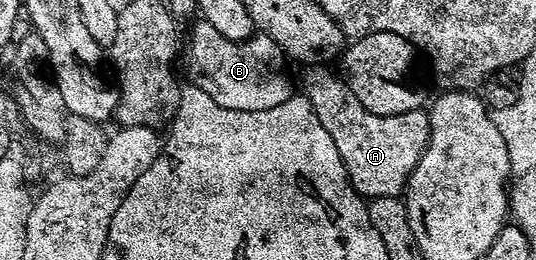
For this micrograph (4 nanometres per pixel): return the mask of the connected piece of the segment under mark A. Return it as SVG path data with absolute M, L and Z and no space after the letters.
M314 63L304 68L305 76L301 79L303 98L311 101L313 115L319 117L321 129L328 133L331 141L335 141L335 149L339 149L339 157L343 157L343 165L349 174L349 184L356 189L357 194L366 200L375 197L400 196L409 182L411 173L419 161L419 157L429 144L429 112L422 109L411 113L399 113L398 115L376 115L359 102L359 97L351 93L351 89L345 84L344 78L332 66L325 63Z

